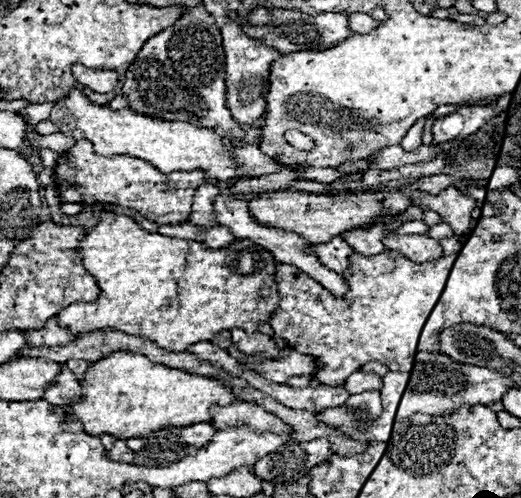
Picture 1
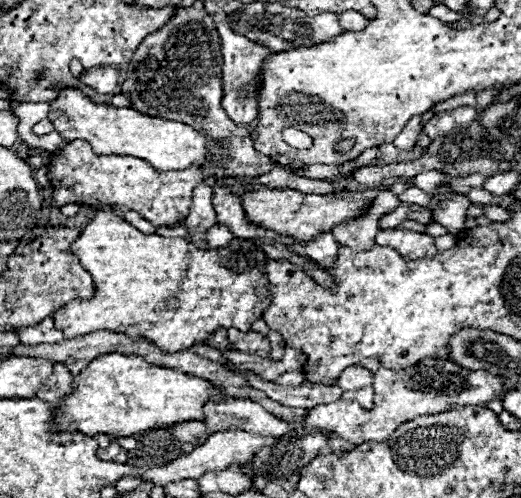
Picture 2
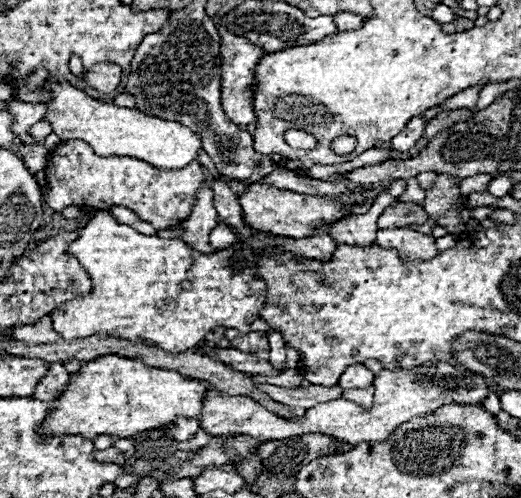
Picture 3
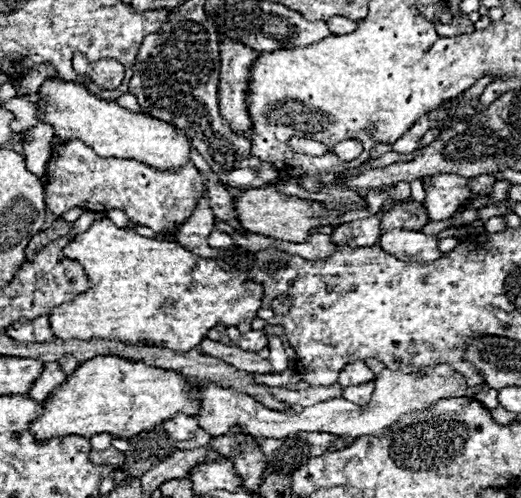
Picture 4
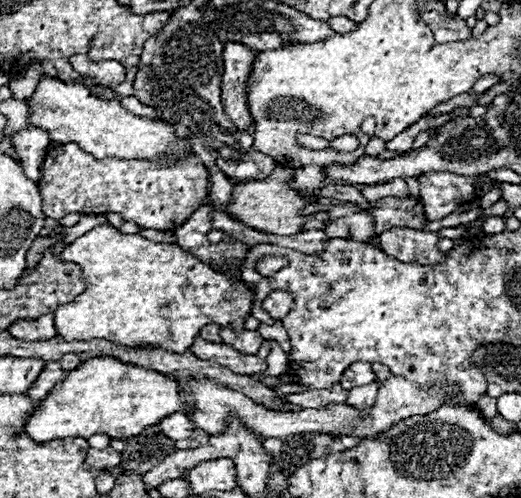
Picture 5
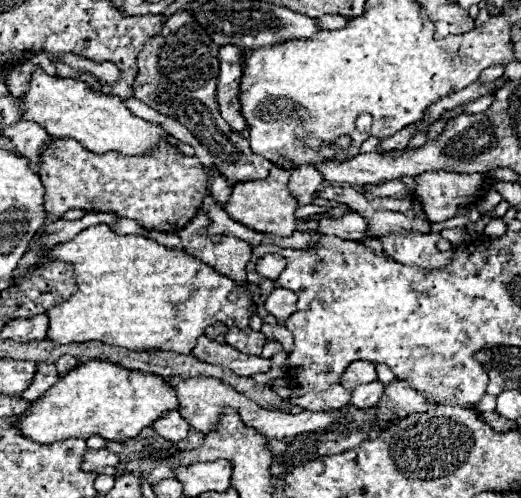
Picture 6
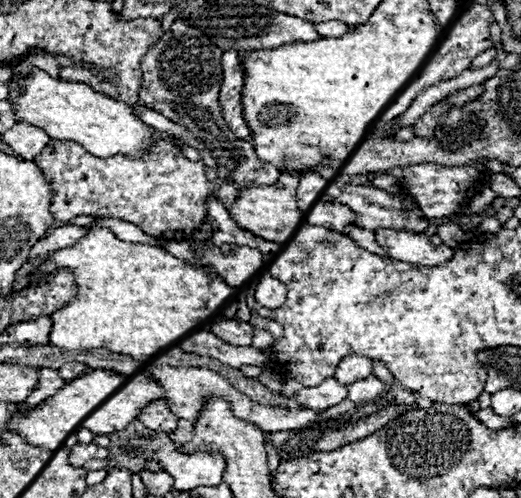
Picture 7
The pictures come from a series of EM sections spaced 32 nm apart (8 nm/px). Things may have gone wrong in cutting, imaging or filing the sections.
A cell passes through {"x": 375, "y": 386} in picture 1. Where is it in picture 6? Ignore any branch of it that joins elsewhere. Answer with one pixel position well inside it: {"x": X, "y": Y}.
{"x": 364, "y": 372}

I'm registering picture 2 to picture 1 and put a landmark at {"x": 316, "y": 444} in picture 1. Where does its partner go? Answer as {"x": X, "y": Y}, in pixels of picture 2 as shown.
{"x": 309, "y": 441}

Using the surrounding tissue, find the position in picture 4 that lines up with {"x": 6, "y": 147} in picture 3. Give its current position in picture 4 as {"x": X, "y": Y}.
{"x": 10, "y": 148}

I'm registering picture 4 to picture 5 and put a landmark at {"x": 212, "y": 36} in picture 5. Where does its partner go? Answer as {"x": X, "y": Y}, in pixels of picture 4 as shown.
{"x": 208, "y": 36}

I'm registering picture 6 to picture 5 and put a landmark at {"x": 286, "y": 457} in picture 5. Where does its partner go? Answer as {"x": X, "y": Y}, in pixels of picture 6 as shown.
{"x": 285, "y": 459}

